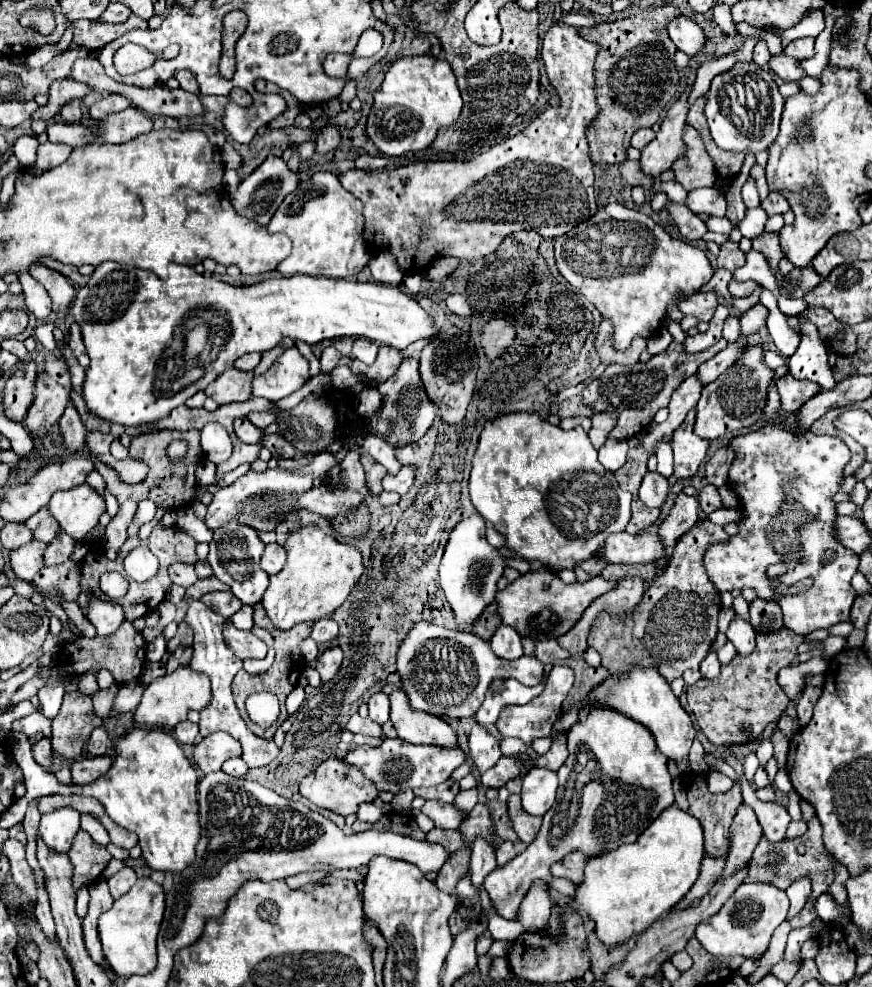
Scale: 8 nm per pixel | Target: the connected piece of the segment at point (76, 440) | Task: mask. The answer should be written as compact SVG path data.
M71 402L59 420L59 428L63 434L63 448L67 452L85 450L85 426L83 426L83 422L81 422L81 418L79 418L79 414Z

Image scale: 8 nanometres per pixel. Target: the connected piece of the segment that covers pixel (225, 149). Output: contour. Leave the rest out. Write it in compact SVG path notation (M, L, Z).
M225 142L225 144L221 146L221 156L223 156L225 166L231 168L231 170L239 170L241 164L243 164L243 158L239 156L239 152L237 152L229 142Z

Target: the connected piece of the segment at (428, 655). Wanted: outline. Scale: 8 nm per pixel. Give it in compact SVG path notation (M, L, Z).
M417 622L399 648L397 668L413 708L429 710L445 720L459 720L477 712L493 678L539 672L543 670L543 664L535 656L521 656L513 662L501 660L493 654L491 646L475 634L461 634L429 622Z

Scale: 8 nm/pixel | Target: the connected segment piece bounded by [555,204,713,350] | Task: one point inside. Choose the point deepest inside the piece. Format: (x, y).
(629, 267)

